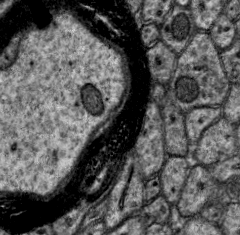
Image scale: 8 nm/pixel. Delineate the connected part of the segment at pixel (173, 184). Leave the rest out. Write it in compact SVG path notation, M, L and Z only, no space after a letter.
M167 156L158 176L161 182L161 194L170 205L175 206L178 202L192 164L190 157Z

